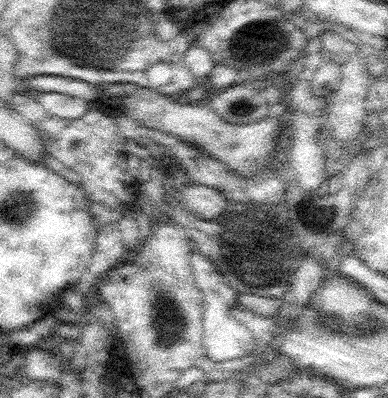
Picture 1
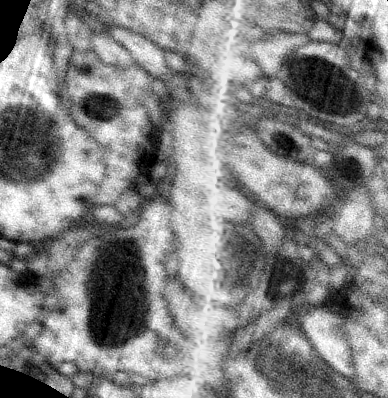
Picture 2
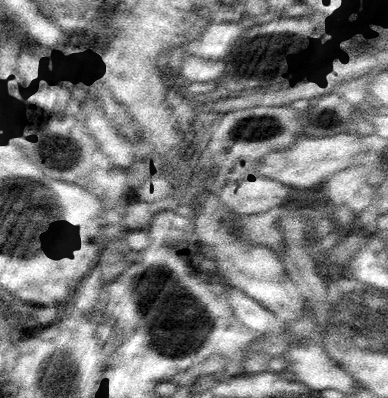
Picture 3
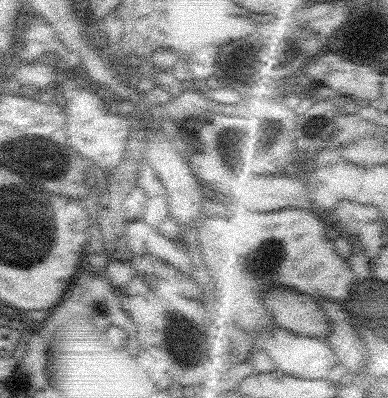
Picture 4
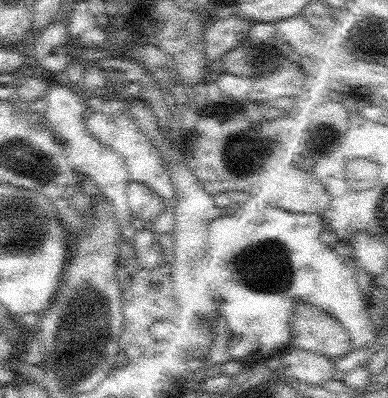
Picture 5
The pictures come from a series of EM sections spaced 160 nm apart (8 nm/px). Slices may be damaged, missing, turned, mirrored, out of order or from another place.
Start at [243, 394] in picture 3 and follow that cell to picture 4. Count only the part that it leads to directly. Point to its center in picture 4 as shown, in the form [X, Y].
[277, 387]

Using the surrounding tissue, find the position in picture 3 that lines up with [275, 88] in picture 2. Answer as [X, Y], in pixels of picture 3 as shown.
[226, 81]

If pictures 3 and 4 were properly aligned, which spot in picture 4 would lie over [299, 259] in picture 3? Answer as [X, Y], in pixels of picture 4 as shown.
[305, 259]

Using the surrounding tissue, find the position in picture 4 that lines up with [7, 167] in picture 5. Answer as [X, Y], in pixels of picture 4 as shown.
[8, 167]

